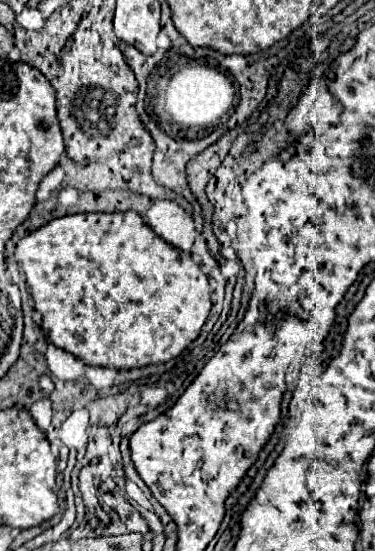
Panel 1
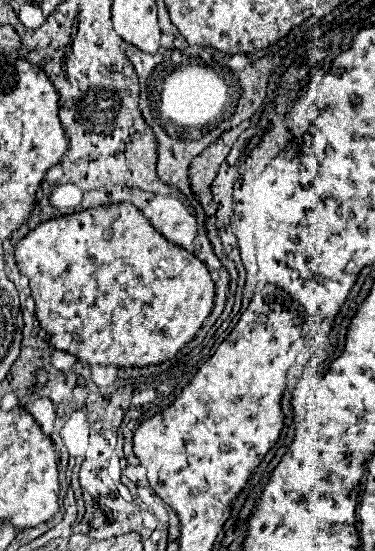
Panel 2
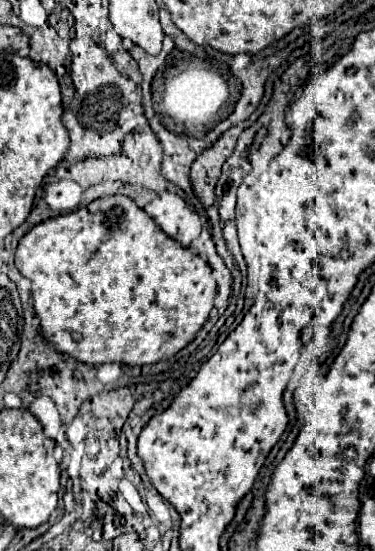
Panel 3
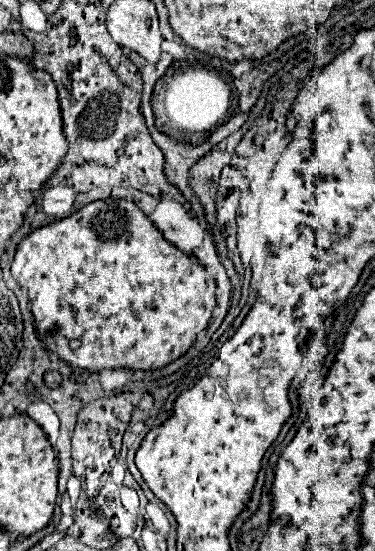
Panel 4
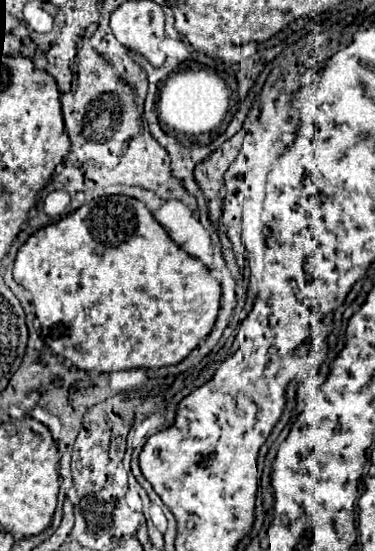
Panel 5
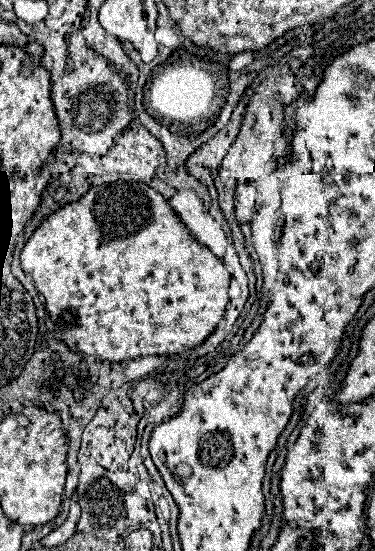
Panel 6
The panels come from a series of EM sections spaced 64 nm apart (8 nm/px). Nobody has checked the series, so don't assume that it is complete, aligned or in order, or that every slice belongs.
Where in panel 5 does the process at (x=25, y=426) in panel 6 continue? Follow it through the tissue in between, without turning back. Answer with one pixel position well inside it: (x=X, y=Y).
(x=21, y=470)

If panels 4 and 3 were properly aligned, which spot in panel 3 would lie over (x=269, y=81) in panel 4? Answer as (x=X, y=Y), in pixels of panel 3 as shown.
(x=271, y=74)

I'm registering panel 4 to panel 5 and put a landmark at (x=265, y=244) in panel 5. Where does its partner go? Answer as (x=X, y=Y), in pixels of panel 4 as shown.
(x=268, y=246)

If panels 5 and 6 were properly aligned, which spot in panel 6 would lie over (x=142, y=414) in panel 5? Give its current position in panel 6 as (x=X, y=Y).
(x=150, y=404)

